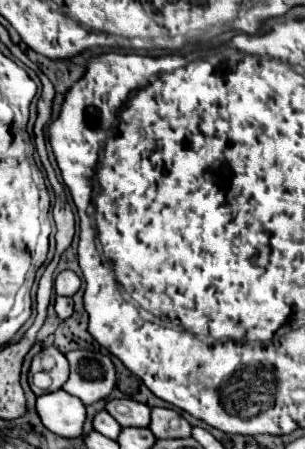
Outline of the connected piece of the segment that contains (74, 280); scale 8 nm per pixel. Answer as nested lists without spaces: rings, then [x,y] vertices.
[[[62,270],[58,276],[56,276],[56,294],[58,296],[74,296],[80,288],[82,280],[76,272],[72,270]]]

